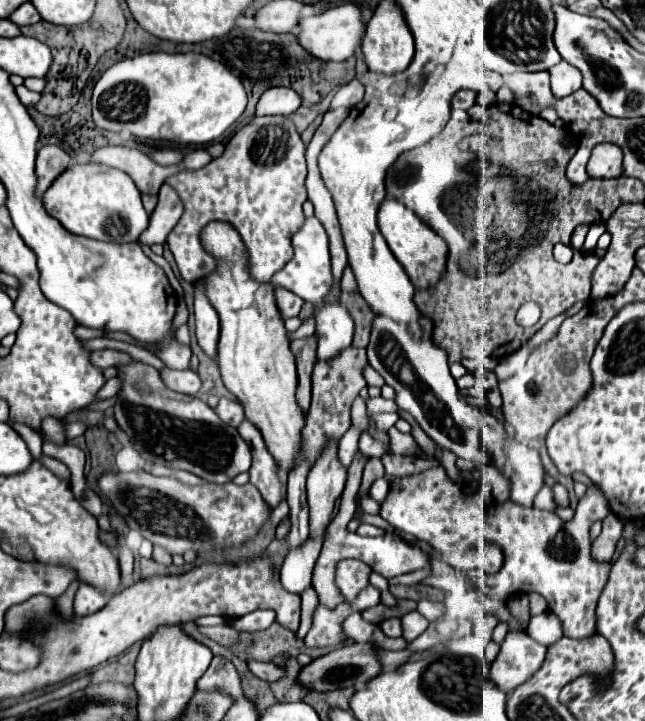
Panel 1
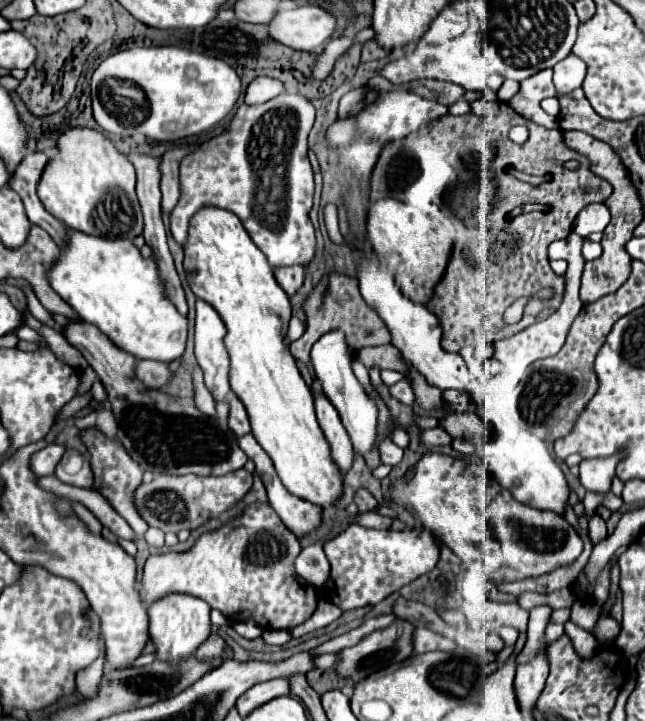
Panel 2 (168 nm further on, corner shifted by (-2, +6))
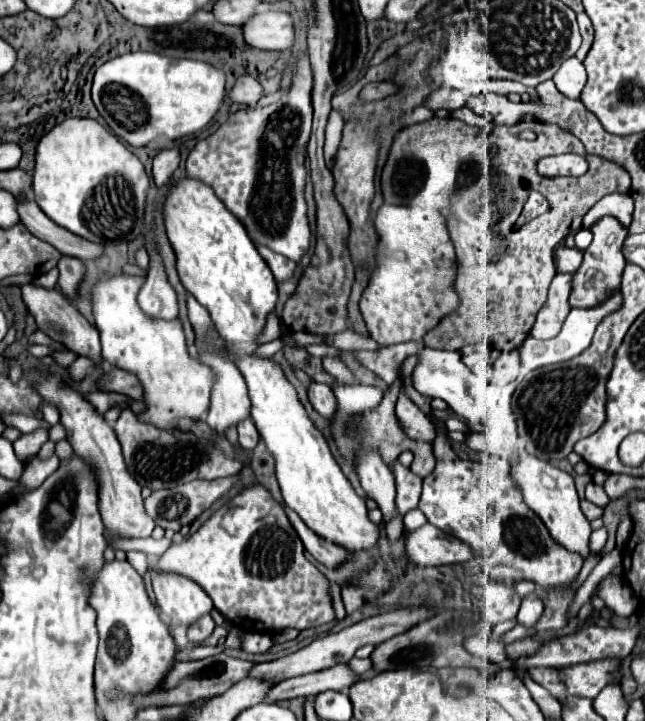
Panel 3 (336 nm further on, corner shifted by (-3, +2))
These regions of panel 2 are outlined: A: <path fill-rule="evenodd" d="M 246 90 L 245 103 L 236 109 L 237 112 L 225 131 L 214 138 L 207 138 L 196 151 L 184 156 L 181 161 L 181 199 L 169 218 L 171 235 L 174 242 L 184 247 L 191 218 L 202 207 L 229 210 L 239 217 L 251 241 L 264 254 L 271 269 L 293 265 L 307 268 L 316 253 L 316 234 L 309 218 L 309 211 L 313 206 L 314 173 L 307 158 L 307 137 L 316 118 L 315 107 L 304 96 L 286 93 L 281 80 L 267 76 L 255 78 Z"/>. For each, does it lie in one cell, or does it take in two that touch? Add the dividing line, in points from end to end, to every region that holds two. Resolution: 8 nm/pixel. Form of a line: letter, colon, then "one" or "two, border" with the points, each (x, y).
A: two, border (285, 93), (281, 93), (263, 103), (245, 103)

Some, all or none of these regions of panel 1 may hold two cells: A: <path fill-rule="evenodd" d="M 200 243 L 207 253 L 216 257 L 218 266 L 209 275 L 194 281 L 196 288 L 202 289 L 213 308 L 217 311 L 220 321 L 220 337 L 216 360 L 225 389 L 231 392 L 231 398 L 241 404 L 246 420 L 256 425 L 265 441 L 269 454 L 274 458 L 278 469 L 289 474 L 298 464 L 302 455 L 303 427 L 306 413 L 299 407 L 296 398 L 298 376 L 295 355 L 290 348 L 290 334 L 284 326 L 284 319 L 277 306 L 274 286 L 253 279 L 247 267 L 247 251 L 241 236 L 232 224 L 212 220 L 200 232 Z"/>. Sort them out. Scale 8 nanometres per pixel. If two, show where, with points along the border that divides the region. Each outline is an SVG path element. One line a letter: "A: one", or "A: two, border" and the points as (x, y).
A: one

